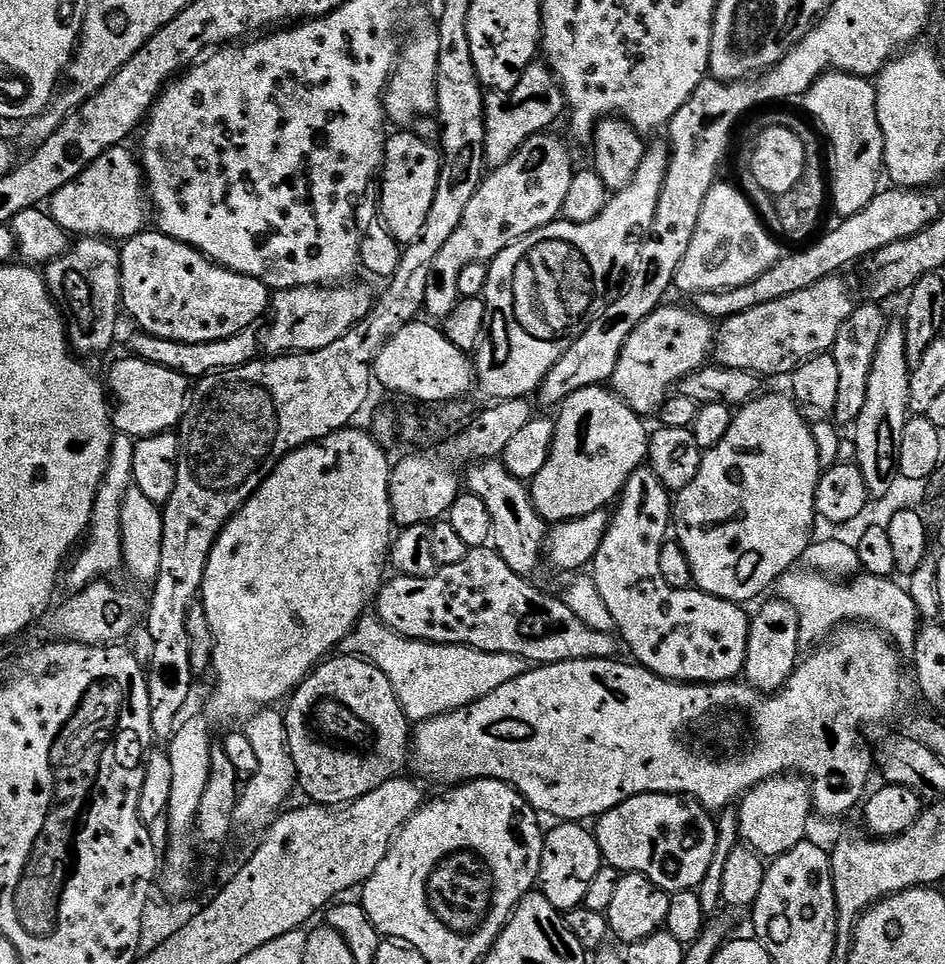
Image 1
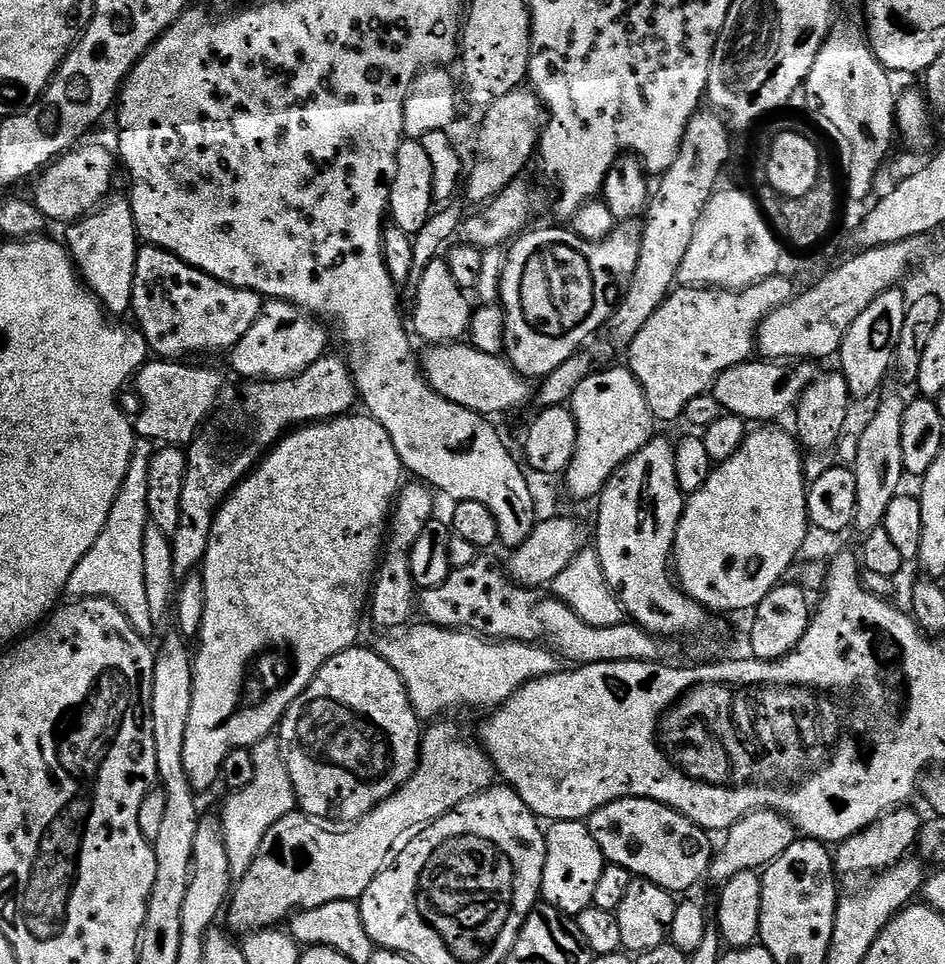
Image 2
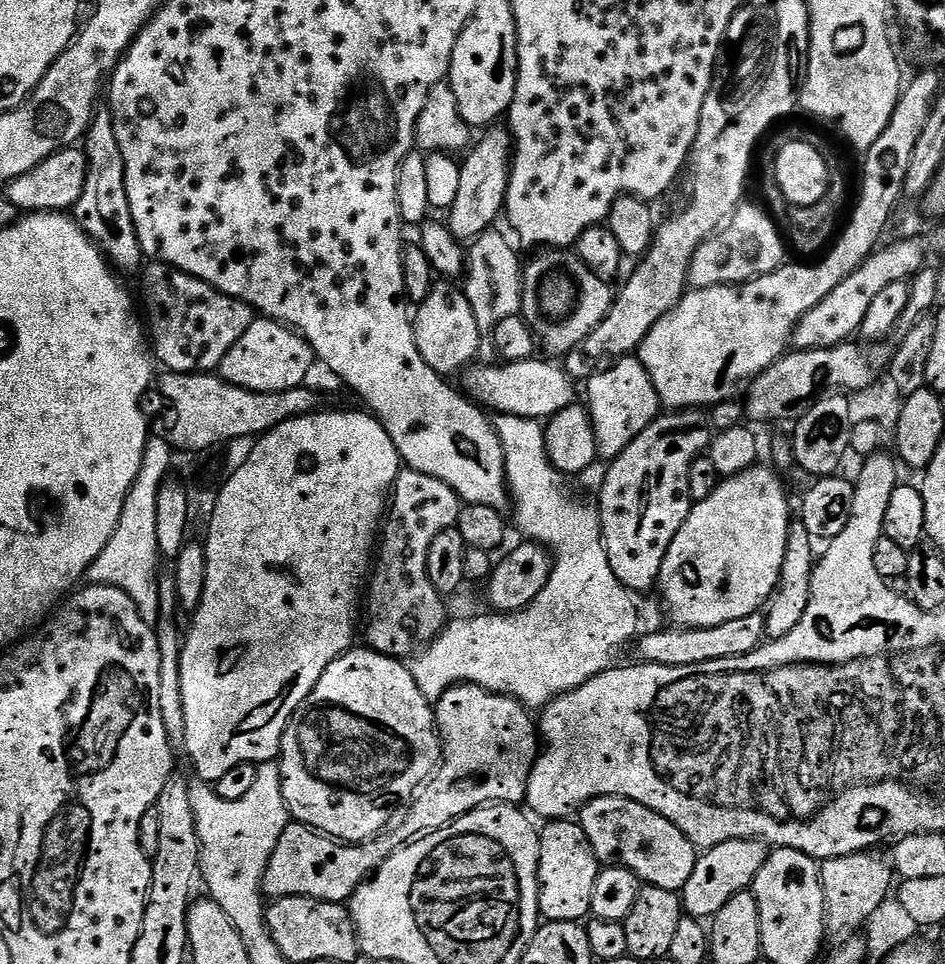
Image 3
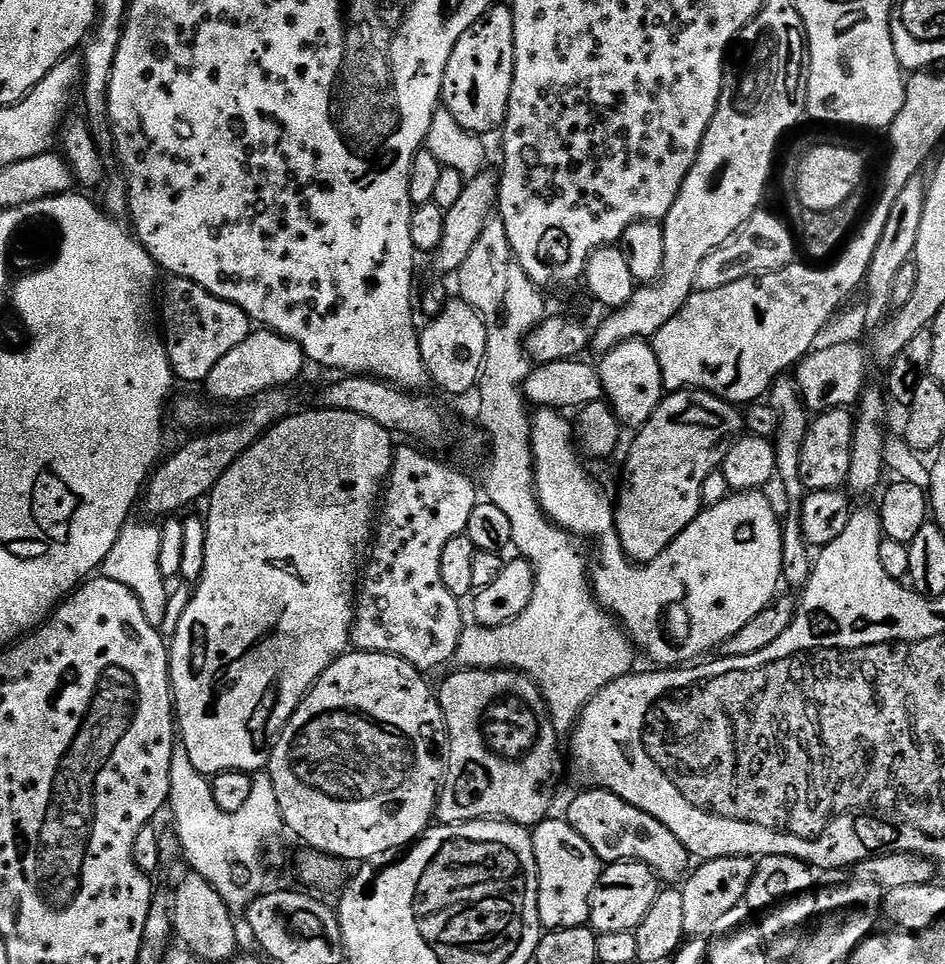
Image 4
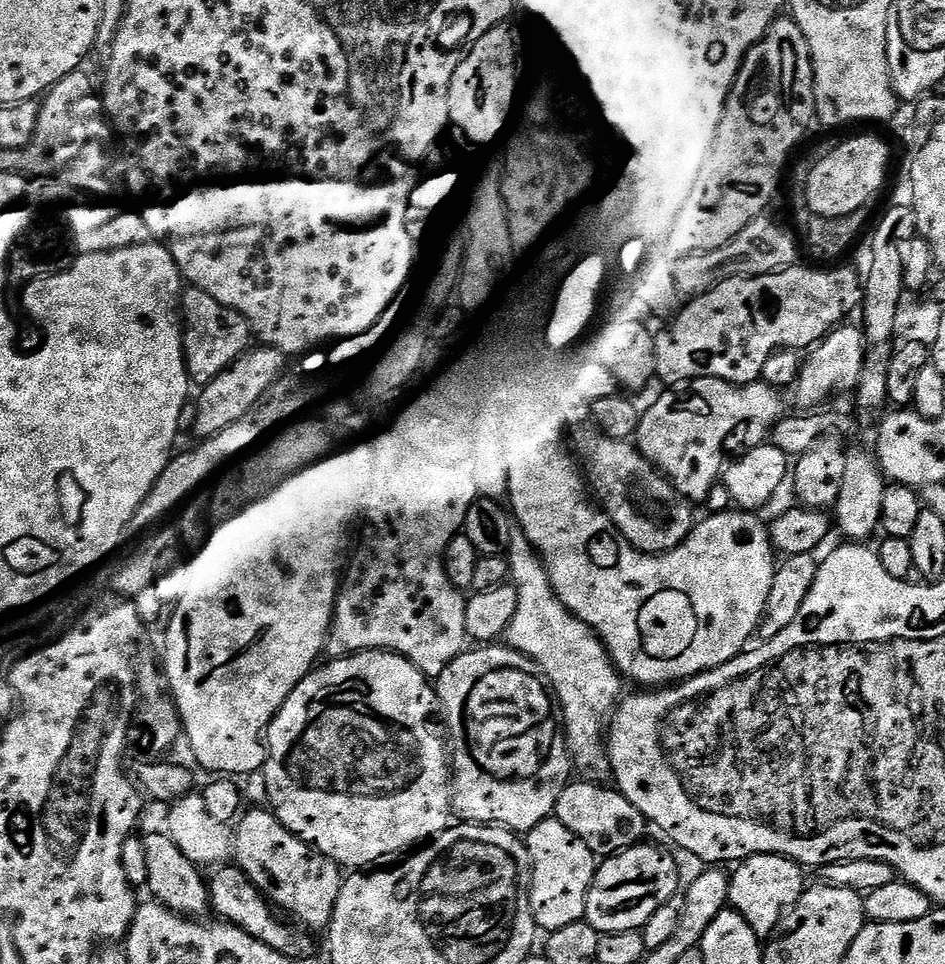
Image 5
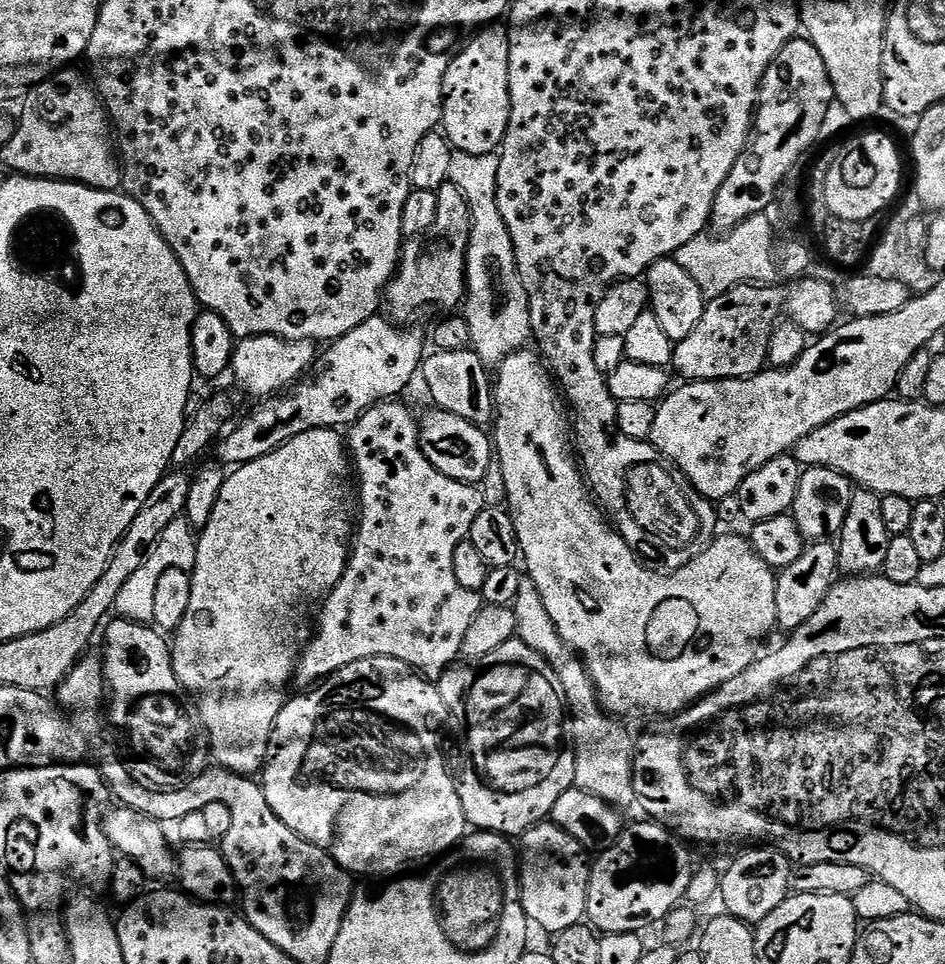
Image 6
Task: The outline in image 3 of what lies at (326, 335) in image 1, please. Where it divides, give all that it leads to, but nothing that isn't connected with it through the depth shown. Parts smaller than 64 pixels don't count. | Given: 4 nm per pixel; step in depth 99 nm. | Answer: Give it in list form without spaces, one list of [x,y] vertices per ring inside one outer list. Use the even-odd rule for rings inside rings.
[[[253,319],[252,325],[230,346],[230,354],[222,358],[218,369],[220,379],[251,392],[285,392],[301,387],[314,365],[314,353],[308,341],[279,320]]]

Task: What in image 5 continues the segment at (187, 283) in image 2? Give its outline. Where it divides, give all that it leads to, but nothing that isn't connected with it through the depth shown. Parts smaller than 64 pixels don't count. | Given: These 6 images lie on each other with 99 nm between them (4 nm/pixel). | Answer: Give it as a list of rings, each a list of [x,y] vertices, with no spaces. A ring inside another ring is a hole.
[[[188,286],[183,289],[178,301],[178,316],[182,321],[184,365],[188,367],[189,377],[195,383],[197,380],[197,385],[209,384],[223,368],[227,368],[241,352],[249,347],[248,336],[250,337],[250,329],[248,323],[234,310],[222,306],[222,302],[218,302],[216,298],[210,298],[210,294],[206,294],[201,288]]]

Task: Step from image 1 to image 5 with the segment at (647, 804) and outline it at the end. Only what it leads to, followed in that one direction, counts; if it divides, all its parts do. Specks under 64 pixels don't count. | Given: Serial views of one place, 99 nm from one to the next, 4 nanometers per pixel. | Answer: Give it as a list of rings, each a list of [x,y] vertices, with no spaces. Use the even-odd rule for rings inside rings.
[[[570,782],[566,790],[562,790],[554,816],[566,826],[566,830],[574,830],[574,834],[578,834],[597,857],[613,856],[645,839],[644,831],[650,828],[649,821],[615,787],[604,788],[608,786],[600,782],[576,783]]]

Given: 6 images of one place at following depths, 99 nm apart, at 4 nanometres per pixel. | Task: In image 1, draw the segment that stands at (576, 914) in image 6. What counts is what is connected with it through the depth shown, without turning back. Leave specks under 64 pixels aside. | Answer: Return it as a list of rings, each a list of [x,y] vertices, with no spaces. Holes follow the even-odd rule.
[[[560,822],[555,826],[547,829],[544,838],[538,890],[561,914],[567,914],[583,905],[590,884],[602,867],[602,857],[595,835],[589,829],[587,832],[583,823]]]

